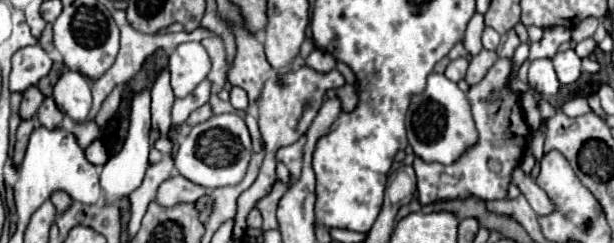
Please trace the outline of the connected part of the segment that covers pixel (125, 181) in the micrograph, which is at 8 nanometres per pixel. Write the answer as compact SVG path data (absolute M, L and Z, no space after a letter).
M141 91L139 95L135 95L133 105L131 105L131 127L129 127L129 135L121 147L119 153L115 153L113 157L109 157L109 161L103 165L101 175L99 175L99 185L105 193L105 201L113 203L119 201L123 197L129 197L131 191L135 191L141 181L143 175L149 167L149 131L151 131L151 111L149 111L149 91Z

